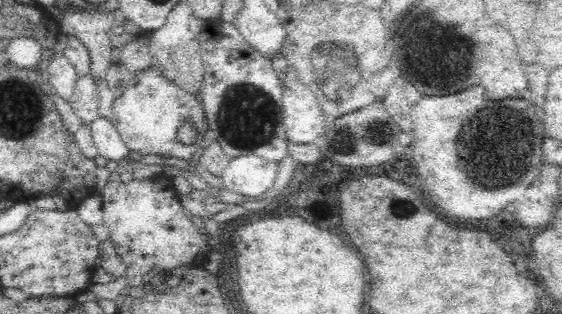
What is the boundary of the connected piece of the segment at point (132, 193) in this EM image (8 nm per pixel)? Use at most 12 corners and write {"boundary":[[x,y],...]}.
{"boundary":[[165,172],[108,181],[104,225],[130,288],[197,266],[193,228]]}

